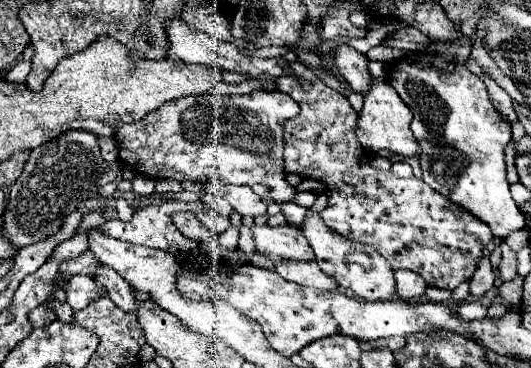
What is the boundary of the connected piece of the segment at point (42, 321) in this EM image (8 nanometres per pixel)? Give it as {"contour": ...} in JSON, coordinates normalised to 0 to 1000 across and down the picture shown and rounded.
{"contour":[[[81,823],[77,834],[70,834],[66,845],[55,851],[55,878],[58,878],[62,889],[81,889],[81,883],[89,883],[89,878],[100,878],[104,867],[107,867],[107,856],[104,856],[100,845],[92,845],[89,823]]]}

